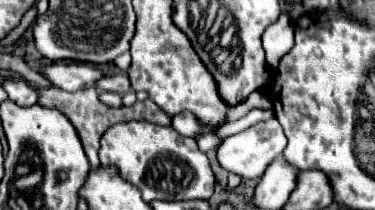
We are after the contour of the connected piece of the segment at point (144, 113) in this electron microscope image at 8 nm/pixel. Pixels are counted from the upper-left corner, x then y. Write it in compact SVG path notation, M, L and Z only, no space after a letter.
M41 86L41 94L45 94L45 98L41 98L41 106L49 106L49 108L57 108L61 110L71 122L73 126L77 128L79 132L79 138L83 140L83 148L87 152L87 158L91 162L91 166L97 166L99 164L99 140L101 136L115 124L119 122L129 122L129 120L147 120L147 122L153 122L153 124L159 124L159 126L171 126L171 118L159 108L155 106L153 100L147 100L147 102L135 102L133 106L123 106L123 108L111 108L107 104L103 104L95 92L95 88L89 88L89 90L77 90L77 92L65 92L61 88L43 88Z

